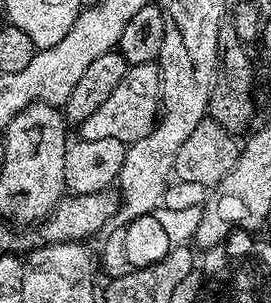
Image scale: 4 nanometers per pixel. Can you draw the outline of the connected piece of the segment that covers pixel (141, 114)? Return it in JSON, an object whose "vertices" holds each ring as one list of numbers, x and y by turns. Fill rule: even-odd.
{"vertices":[[157,63,131,64,124,78,108,98,80,125,81,139,116,138,123,142,133,142,144,138,153,130,162,102,162,79]]}

